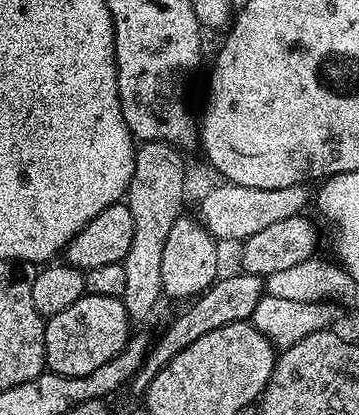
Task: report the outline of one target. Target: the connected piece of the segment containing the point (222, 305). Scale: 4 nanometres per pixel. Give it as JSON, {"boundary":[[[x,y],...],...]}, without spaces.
{"boundary":[[[240,270],[234,272],[234,276],[222,275],[214,280],[207,291],[185,306],[190,308],[183,309],[162,330],[158,340],[152,341],[151,347],[145,353],[145,360],[141,363],[141,369],[131,381],[131,388],[134,388],[137,394],[144,393],[155,374],[159,374],[159,370],[163,370],[163,366],[167,366],[167,362],[171,362],[171,358],[179,354],[179,350],[187,350],[187,346],[191,346],[191,342],[196,342],[198,338],[203,338],[203,334],[211,334],[211,330],[219,330],[219,326],[227,326],[231,322],[252,321],[255,306],[259,306],[262,296],[265,295],[265,281],[255,274],[247,274]]]}

